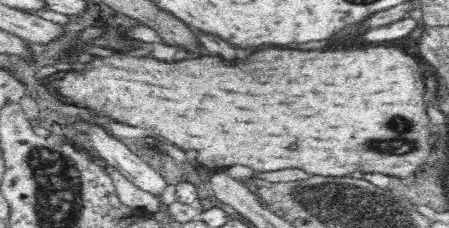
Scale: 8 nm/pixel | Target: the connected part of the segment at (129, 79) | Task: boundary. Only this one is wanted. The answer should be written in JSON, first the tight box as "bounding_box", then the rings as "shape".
{"bounding_box":[49,46,433,178],"shape":[[[371,46],[371,48],[357,48],[357,50],[325,50],[325,52],[317,52],[317,50],[309,50],[309,52],[261,50],[261,52],[249,54],[249,58],[245,62],[239,62],[239,60],[227,62],[221,56],[203,56],[203,58],[181,60],[181,62],[161,62],[161,60],[155,60],[149,56],[137,58],[131,54],[117,58],[117,52],[113,52],[109,56],[95,56],[85,68],[71,68],[61,78],[49,80],[49,84],[55,88],[55,92],[59,92],[71,104],[83,104],[83,106],[87,104],[87,108],[91,108],[99,114],[105,114],[105,116],[113,118],[115,122],[149,130],[151,134],[169,140],[171,144],[175,144],[181,150],[187,150],[187,152],[197,150],[195,160],[198,166],[203,165],[214,171],[243,165],[254,172],[257,171],[262,176],[280,169],[301,168],[310,176],[348,177],[357,170],[361,173],[380,173],[389,177],[408,178],[427,164],[429,154],[433,150],[433,144],[429,142],[431,132],[427,128],[429,118],[425,112],[425,106],[427,106],[425,80],[419,70],[421,68],[419,68],[417,60],[395,46]]]}

